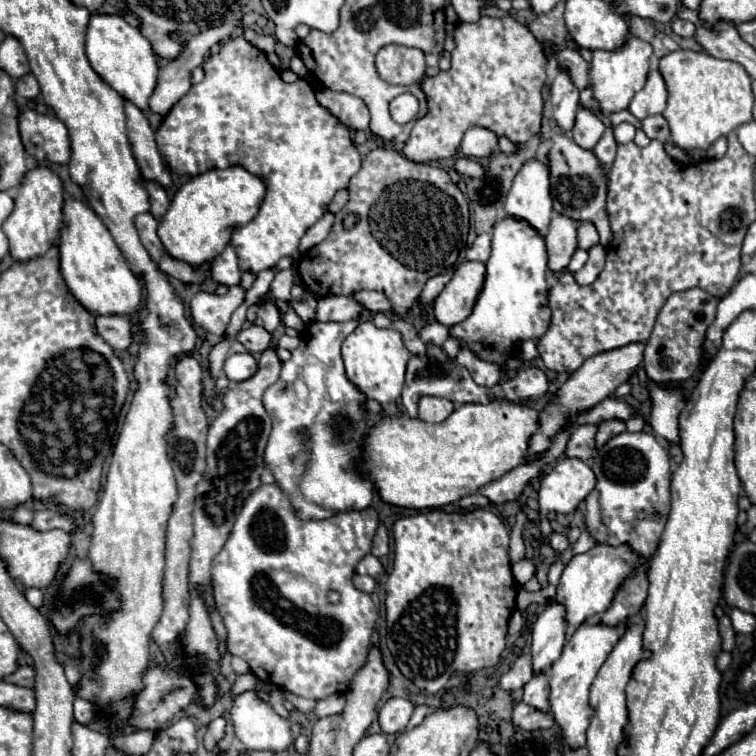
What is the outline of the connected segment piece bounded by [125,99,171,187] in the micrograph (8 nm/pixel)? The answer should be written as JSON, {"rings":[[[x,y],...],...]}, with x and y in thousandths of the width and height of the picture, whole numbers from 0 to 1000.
{"rings":[[[165,131],[165,152],[168,152],[168,179],[173,200],[184,216],[187,231],[197,239],[208,239],[210,245],[224,247],[226,242],[224,224],[205,194],[202,171],[197,168],[192,149],[181,139],[173,139],[173,134]]]}

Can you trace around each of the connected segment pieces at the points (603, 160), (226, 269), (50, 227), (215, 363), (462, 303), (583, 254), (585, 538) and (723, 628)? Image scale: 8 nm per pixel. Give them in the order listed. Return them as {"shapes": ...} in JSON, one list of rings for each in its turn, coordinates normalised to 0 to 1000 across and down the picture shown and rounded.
{"shapes":[[[[806,168],[803,173],[800,173],[800,179],[795,181],[795,187],[787,192],[787,208],[792,208],[792,216],[800,221],[800,224],[806,224],[808,218],[811,218],[811,171]]],[[[300,324],[295,329],[292,337],[287,337],[279,348],[279,369],[284,374],[295,374],[295,377],[316,377],[319,369],[319,358],[313,353],[313,337],[308,332],[306,324]]],[[[46,221],[36,226],[33,237],[25,245],[25,258],[20,263],[20,276],[4,295],[4,306],[9,308],[15,337],[22,345],[36,345],[49,337],[57,337],[75,316],[83,290],[83,242],[78,231],[62,221]]],[[[295,446],[287,456],[282,456],[282,462],[276,467],[276,480],[279,480],[279,496],[282,499],[287,499],[292,493],[295,478],[298,478],[300,470],[303,470],[303,448]]],[[[636,345],[610,348],[599,369],[573,398],[575,422],[589,433],[599,433],[612,422],[618,422],[636,385],[639,369],[642,369],[642,351]]],[[[763,329],[750,353],[750,357],[755,361],[763,360],[771,353],[776,343],[778,332]]],[[[771,700],[771,702],[769,702],[769,710],[766,710],[763,718],[758,721],[758,731],[761,731],[761,734],[763,734],[763,731],[774,731],[774,729],[779,729],[784,721],[787,721],[787,713],[782,710],[782,705],[779,705],[776,700]]],[[[951,819],[951,835],[954,835],[954,843],[956,843],[956,858],[970,861],[972,835],[970,835],[970,827],[967,827],[967,819]]]]}

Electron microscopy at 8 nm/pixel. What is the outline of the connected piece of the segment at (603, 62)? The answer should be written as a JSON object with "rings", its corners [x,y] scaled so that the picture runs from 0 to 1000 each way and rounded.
{"rings":[[[835,49],[821,65],[816,67],[784,67],[782,81],[782,115],[784,115],[784,131],[792,136],[795,149],[816,149],[832,142],[835,128],[851,118],[858,97],[858,78],[864,73],[864,62],[845,52]]]}

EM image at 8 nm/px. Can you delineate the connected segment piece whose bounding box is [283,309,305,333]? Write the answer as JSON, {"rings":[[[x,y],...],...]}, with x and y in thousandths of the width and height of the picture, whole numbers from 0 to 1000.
{"rings":[[[382,409],[374,418],[374,429],[377,433],[388,433],[388,435],[393,435],[396,440],[401,440],[401,435],[403,435],[403,427],[388,414],[388,409]]]}

